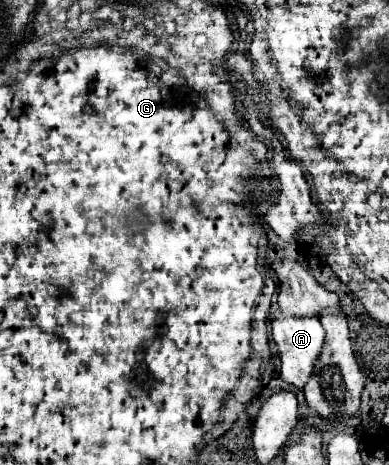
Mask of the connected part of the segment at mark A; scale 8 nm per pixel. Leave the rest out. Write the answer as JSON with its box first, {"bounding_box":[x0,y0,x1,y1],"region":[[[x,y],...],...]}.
{"bounding_box":[272,312,326,390],"region":[[[276,312],[276,320],[272,320],[272,336],[280,348],[280,360],[282,360],[280,378],[298,390],[304,390],[306,382],[310,380],[310,374],[314,372],[314,362],[318,360],[318,354],[322,352],[322,346],[324,346],[326,334],[324,334],[320,320],[318,318],[294,318],[294,316]]]}

